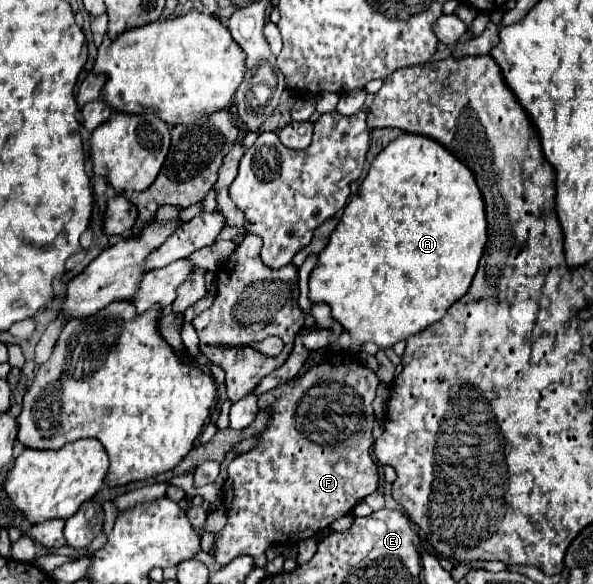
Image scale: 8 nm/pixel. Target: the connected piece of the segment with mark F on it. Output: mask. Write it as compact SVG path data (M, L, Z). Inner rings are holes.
M333 356L331 360L311 368L301 378L287 386L261 394L261 408L271 408L273 418L259 436L259 444L245 454L239 454L231 464L231 478L223 486L223 504L227 508L227 524L215 536L215 558L221 566L237 556L249 554L259 568L265 566L265 550L271 544L289 544L311 538L315 532L327 528L337 518L349 514L365 496L379 486L379 466L371 456L373 446L373 398L379 378L371 368L361 366L353 356Z

